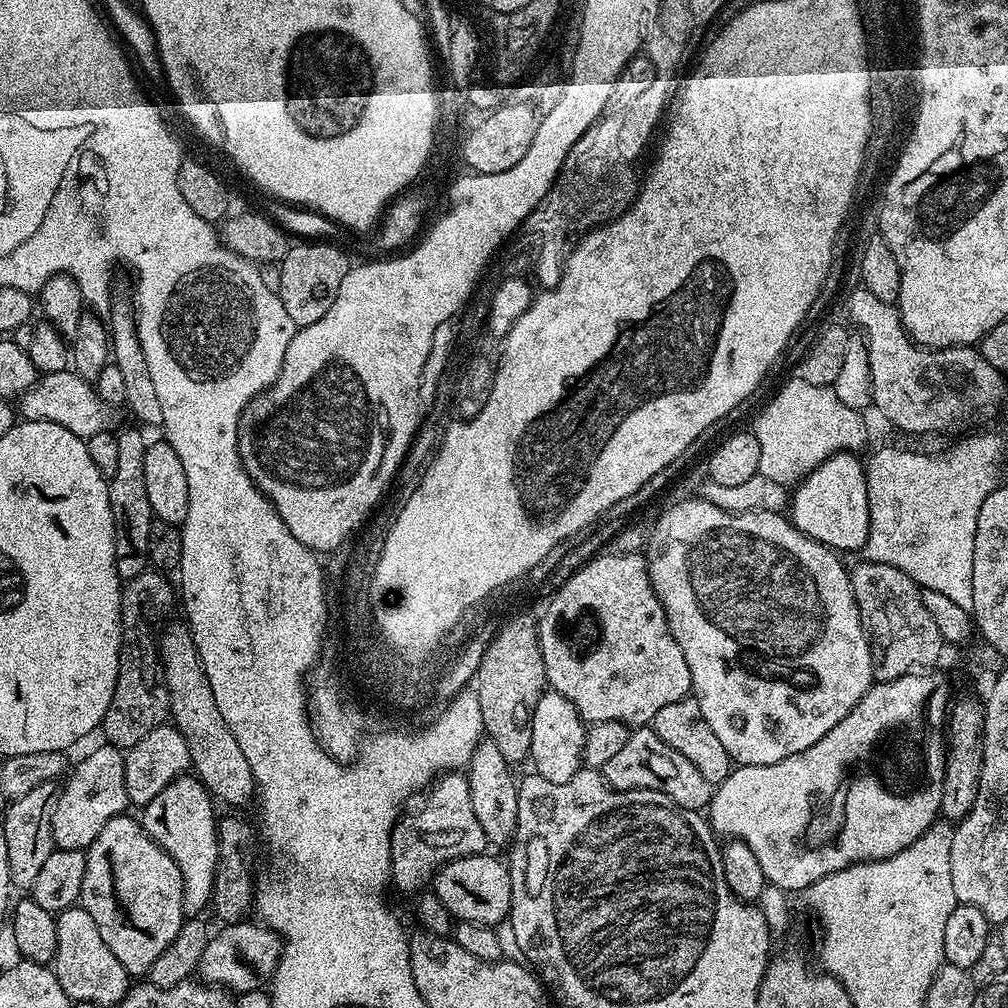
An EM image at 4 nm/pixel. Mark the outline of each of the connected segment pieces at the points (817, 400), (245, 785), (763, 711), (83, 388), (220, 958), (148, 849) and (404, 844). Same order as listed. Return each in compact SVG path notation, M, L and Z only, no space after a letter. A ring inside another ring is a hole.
M794 376L777 392L752 426L762 451L758 473L780 485L790 486L808 476L834 453L859 451L864 442L864 424L860 416L857 409L839 401L835 387L813 386Z
M187 623L172 624L158 636L160 649L160 666L164 677L164 684L168 687L168 711L171 723L180 731L182 738L186 738L186 748L190 750L191 771L215 799L222 799L232 806L242 806L253 799L255 795L255 780L250 764L246 762L246 754L238 746L238 738L230 734L230 726L222 722L222 713L218 710L218 702L214 702L214 694L210 690L210 682L204 673L198 650L194 646L192 632Z
M701 498L680 500L670 505L657 518L656 529L647 533L646 559L648 577L664 607L670 634L674 634L674 642L678 642L686 657L686 666L690 666L691 695L695 696L702 710L702 718L706 718L710 730L714 730L718 742L722 742L722 750L726 750L733 765L766 766L782 762L782 758L790 758L790 754L798 754L814 746L818 738L834 730L834 726L838 726L838 722L842 722L842 718L846 718L846 714L858 706L858 702L872 687L872 645L856 605L849 569L844 569L840 561L843 559L833 549L825 548L823 544L802 534L787 515L780 512L728 512Z
M73 370L43 373L34 386L30 386L30 390L26 390L18 397L18 412L25 420L49 420L70 430L75 436L85 438L99 432L107 432L113 427L113 405L107 404L96 393L95 387Z
M248 923L224 924L221 932L209 939L206 950L202 950L198 969L199 979L205 985L219 986L233 994L239 994L263 989L271 981L282 951L280 935L263 923Z
M131 815L115 816L102 826L98 838L86 849L86 875L82 877L82 890L80 891L79 907L94 918L98 925L98 934L102 934L102 942L110 946L114 958L122 962L128 971L129 977L143 977L154 966L154 962L174 942L178 930L186 917L183 912L184 882L182 871L178 864L170 858L170 854L158 845L144 831L143 823L139 819L131 820Z
M453 770L433 780L427 791L397 820L392 831L391 883L400 892L419 893L420 883L427 881L441 864L459 856L479 856L488 847L487 836L474 814L468 777Z

